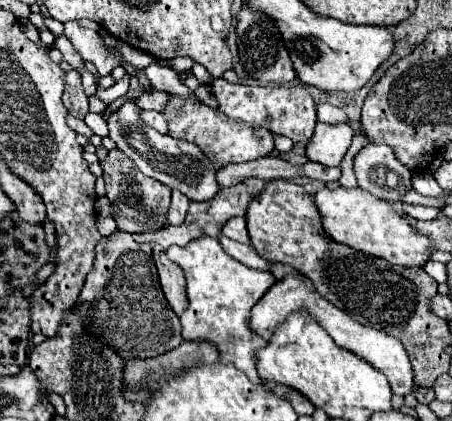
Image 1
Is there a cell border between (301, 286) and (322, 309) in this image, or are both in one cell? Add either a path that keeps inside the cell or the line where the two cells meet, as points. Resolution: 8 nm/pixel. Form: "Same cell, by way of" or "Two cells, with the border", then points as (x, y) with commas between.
Same cell, by way of (310, 302)

